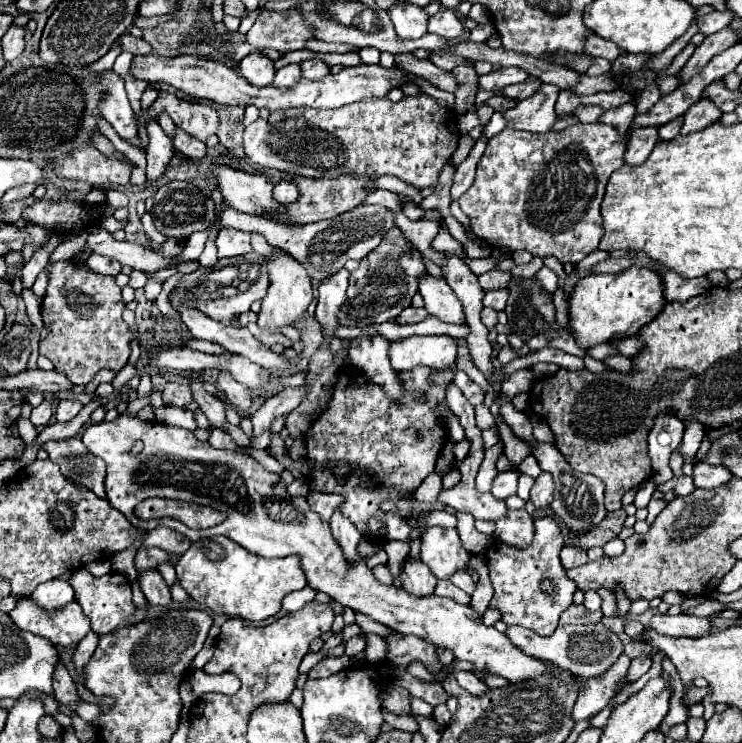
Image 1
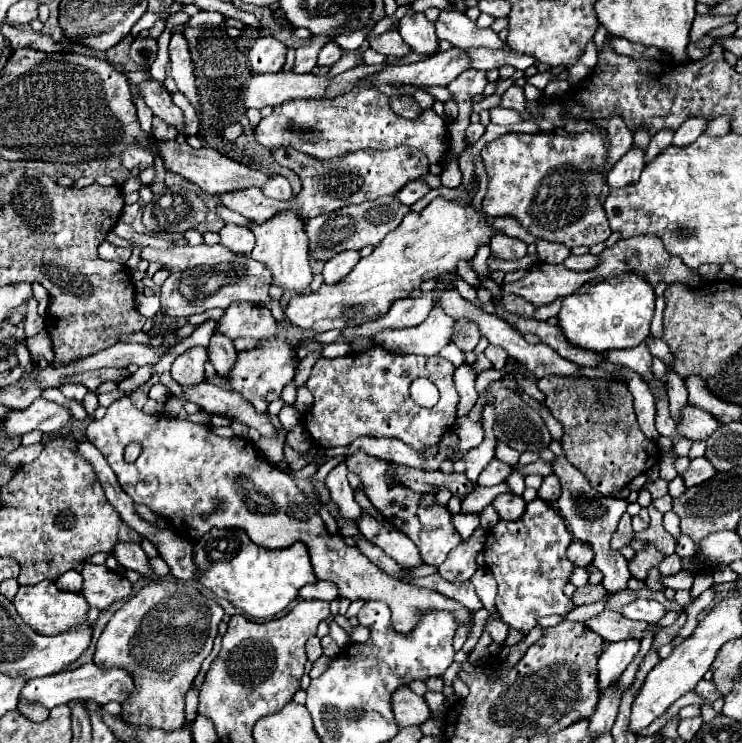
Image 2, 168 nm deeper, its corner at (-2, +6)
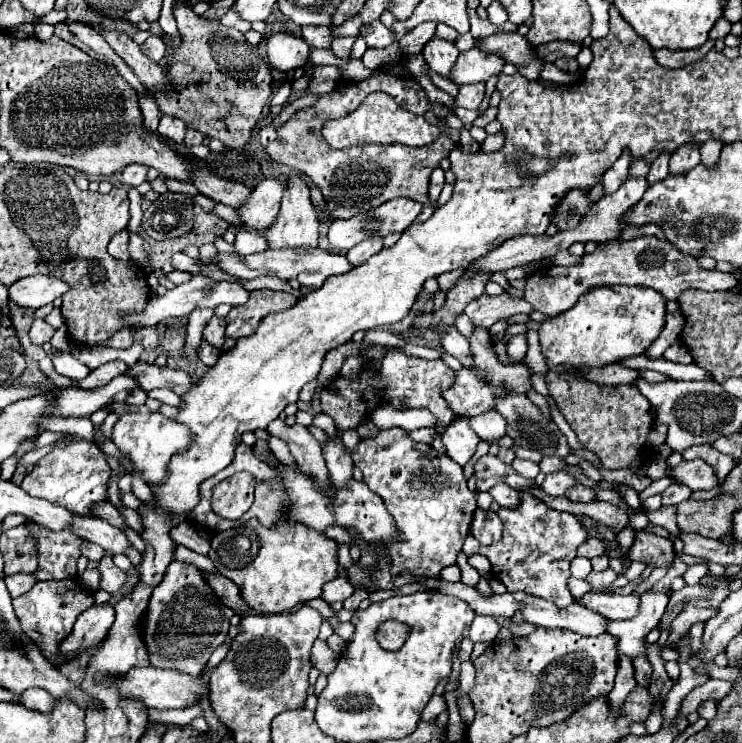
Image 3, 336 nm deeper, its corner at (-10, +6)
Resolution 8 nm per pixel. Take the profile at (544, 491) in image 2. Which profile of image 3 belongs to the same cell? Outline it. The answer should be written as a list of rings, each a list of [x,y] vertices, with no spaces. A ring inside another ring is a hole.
[[[574,484],[572,488],[568,488],[566,496],[572,502],[576,502],[576,500],[578,502],[592,502],[594,500],[594,490],[588,488],[588,486],[584,486],[584,484]]]

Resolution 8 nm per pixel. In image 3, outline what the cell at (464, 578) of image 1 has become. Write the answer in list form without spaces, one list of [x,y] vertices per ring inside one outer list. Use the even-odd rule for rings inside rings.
[[[476,510],[474,522],[472,522],[472,536],[482,544],[490,546],[500,540],[502,536],[502,522],[496,512],[492,510]]]

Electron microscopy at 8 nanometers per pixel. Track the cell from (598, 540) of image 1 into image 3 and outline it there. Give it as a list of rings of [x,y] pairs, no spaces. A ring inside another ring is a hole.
[[[646,530],[636,532],[634,542],[628,550],[630,560],[642,560],[646,564],[652,562],[654,566],[670,566],[672,556],[674,556],[674,550],[672,550],[670,538],[660,538]]]

